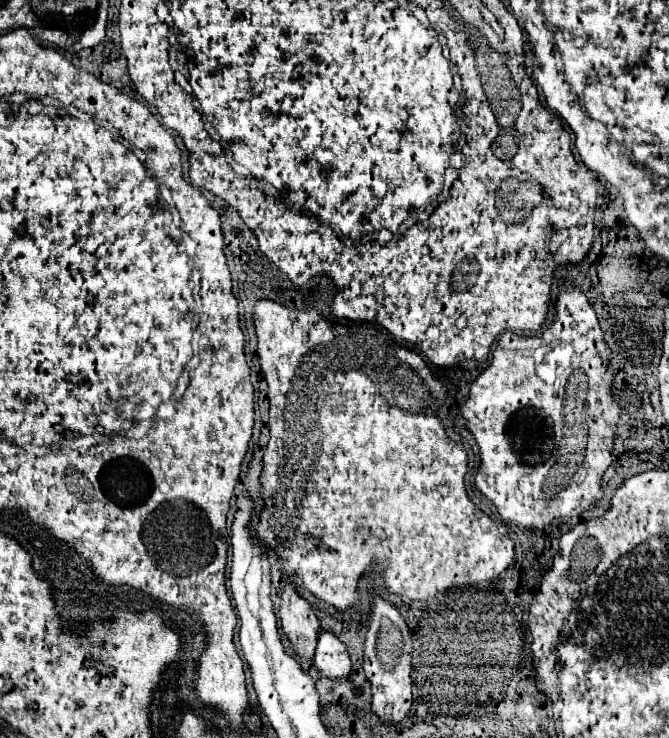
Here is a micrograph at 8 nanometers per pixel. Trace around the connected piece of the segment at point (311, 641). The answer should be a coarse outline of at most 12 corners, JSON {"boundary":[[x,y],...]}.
{"boundary":[[286,580],[280,620],[292,650],[312,662],[320,622]]}

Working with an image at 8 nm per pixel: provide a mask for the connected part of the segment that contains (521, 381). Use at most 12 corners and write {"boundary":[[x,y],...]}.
{"boundary":[[588,298],[504,332],[458,406],[476,488],[542,530],[602,500],[620,406]]}

